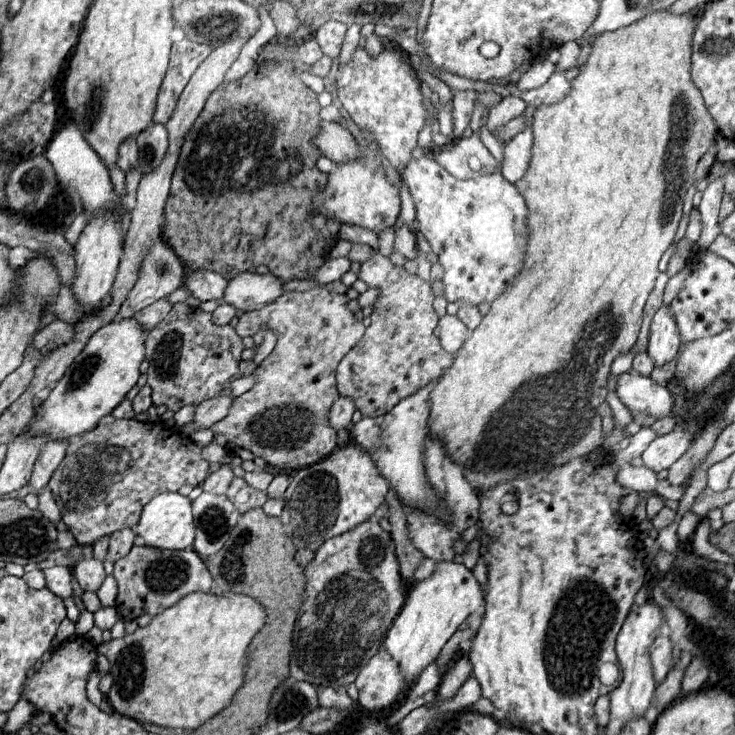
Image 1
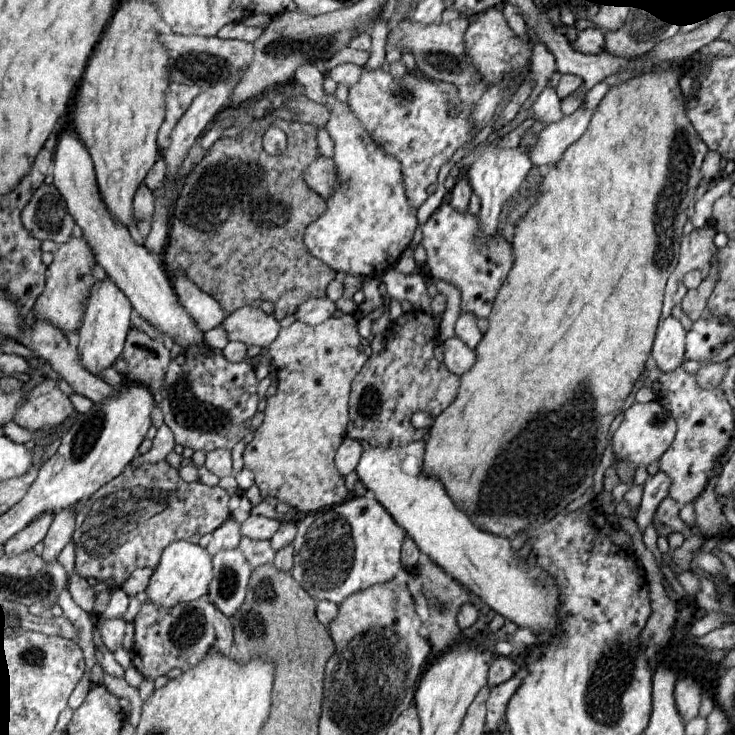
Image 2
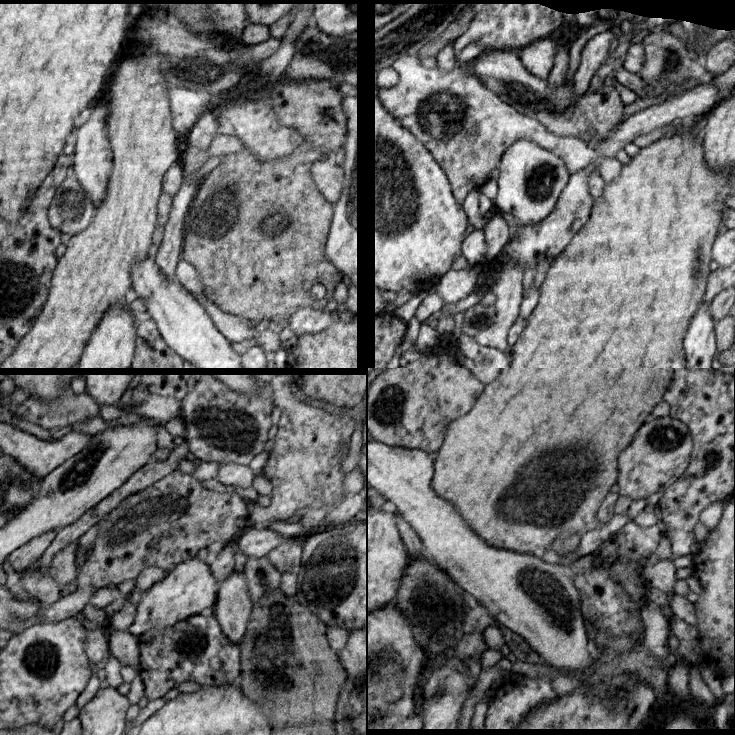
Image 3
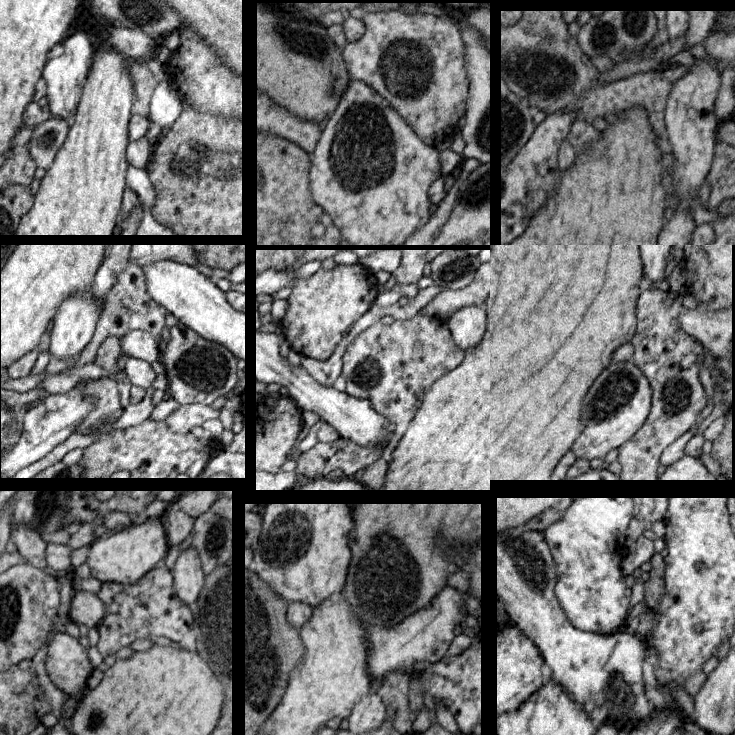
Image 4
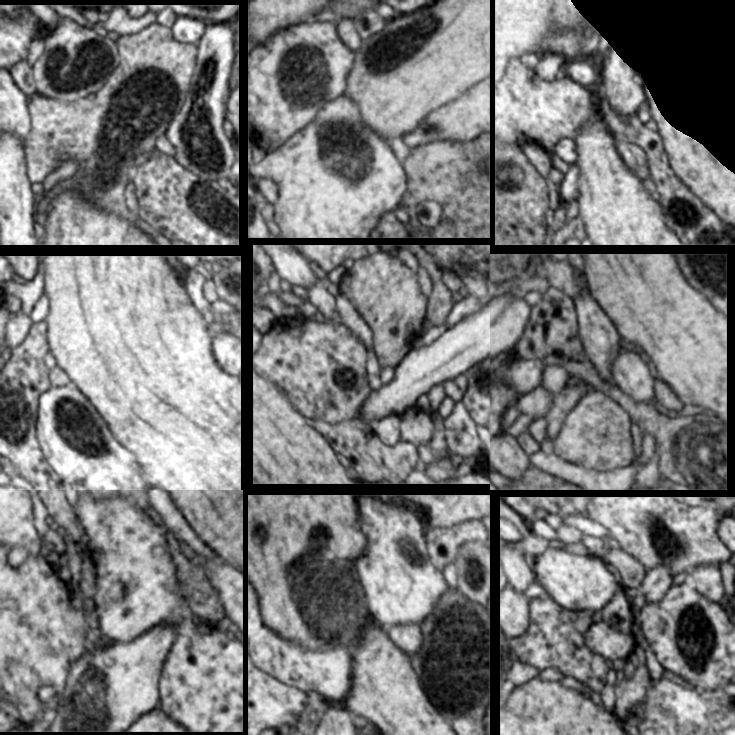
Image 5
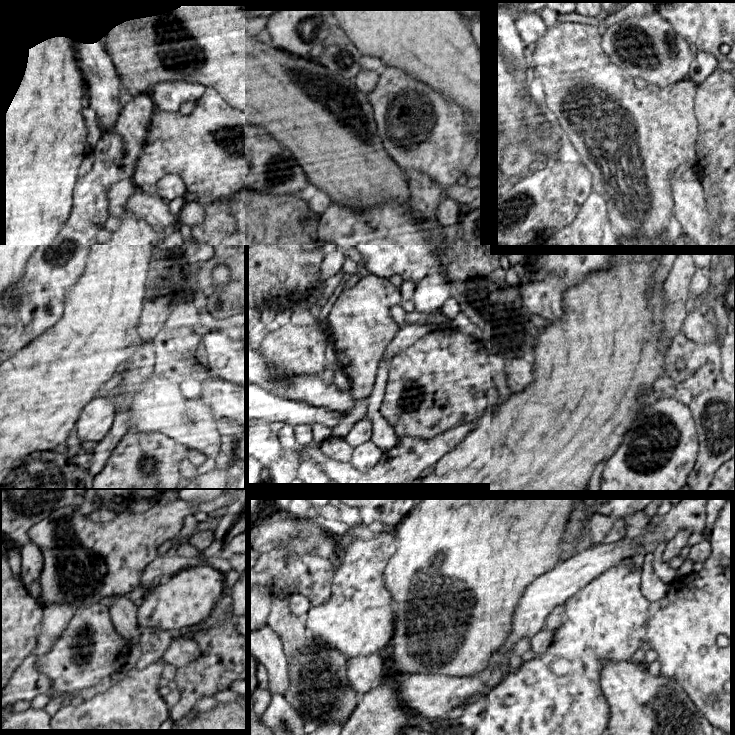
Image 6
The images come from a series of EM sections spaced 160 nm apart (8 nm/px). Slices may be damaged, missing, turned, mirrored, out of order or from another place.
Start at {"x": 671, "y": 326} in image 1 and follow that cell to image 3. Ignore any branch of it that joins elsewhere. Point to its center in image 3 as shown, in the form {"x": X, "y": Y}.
{"x": 701, "y": 348}

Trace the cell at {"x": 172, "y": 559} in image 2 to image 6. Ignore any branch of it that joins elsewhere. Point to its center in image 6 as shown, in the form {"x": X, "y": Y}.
{"x": 188, "y": 598}

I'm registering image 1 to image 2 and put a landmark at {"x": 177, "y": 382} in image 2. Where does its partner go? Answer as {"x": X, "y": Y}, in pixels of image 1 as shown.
{"x": 163, "y": 348}

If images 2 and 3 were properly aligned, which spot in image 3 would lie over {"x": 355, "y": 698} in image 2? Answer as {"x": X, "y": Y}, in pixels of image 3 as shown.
{"x": 358, "y": 713}

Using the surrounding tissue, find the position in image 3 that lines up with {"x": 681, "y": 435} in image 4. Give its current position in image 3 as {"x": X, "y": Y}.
{"x": 718, "y": 493}

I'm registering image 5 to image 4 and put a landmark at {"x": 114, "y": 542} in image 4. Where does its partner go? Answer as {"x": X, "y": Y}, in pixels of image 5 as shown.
{"x": 584, "y": 562}

